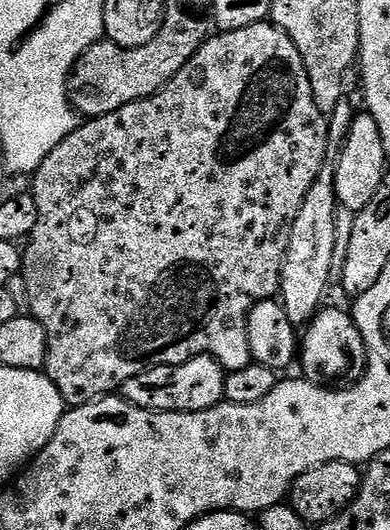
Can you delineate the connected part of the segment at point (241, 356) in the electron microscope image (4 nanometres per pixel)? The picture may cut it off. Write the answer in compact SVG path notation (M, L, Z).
M271 21L246 25L246 29L234 29L233 31L221 31L213 34L204 40L204 44L198 49L198 53L194 53L194 57L190 57L190 61L186 61L186 65L182 65L182 69L178 69L175 77L158 93L154 93L142 101L122 105L122 109L114 109L114 113L106 113L97 119L88 119L81 122L74 129L74 133L70 133L70 137L66 137L66 141L62 141L62 145L58 145L58 149L54 149L50 153L50 157L46 157L46 161L42 161L40 168L31 176L30 193L38 205L38 225L34 225L31 235L26 240L28 248L25 246L22 251L22 280L24 279L24 291L28 294L26 307L27 310L28 307L32 310L29 311L31 318L37 319L46 333L48 348L46 349L46 361L42 371L58 389L65 405L74 408L93 403L96 399L103 399L119 392L121 385L130 381L130 377L138 377L138 373L142 373L146 369L161 367L166 364L185 364L186 361L190 361L196 356L210 356L220 363L225 372L246 369L246 366L252 363L250 337L248 336L250 309L254 309L254 305L258 301L273 298L274 293L279 292L280 274L286 257L286 245L290 245L290 229L294 225L294 217L298 217L298 209L302 209L302 201L306 197L310 185L314 185L314 181L329 155L328 120L320 112L318 105L314 105L314 93L310 89L310 77L306 73L306 65L302 61L292 38Z

